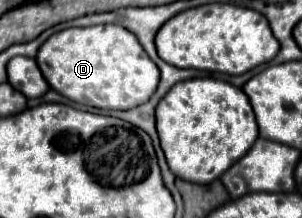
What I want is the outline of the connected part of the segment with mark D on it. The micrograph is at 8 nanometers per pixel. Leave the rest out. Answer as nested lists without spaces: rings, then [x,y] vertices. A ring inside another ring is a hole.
[[[119,24],[65,28],[39,48],[35,60],[53,90],[91,108],[135,108],[147,102],[159,84],[157,66],[151,62],[137,36]]]

